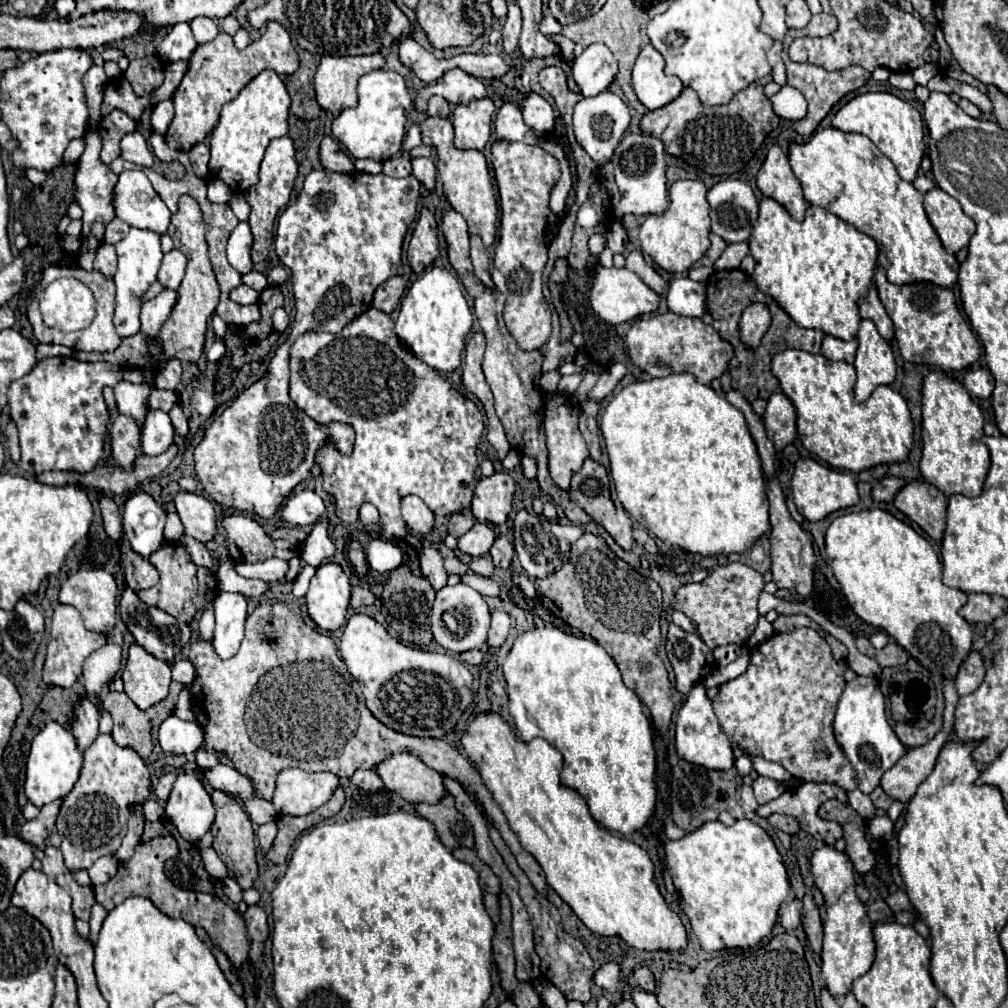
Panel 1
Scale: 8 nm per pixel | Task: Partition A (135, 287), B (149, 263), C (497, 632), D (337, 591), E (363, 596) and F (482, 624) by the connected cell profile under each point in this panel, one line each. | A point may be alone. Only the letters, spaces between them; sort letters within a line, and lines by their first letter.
A B
C
D
E
F

